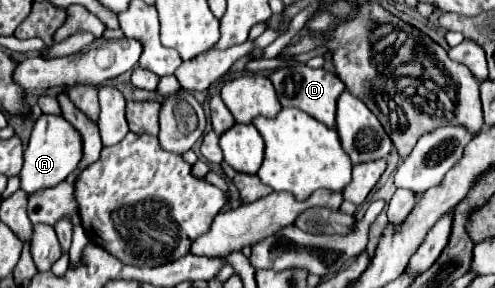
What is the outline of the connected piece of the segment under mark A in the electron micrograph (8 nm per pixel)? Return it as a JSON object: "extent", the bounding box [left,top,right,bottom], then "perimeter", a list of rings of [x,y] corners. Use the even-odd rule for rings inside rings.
{"extent":[20,114,82,196],"perimeter":[[[42,114],[32,130],[28,148],[24,150],[24,166],[20,170],[20,190],[24,190],[28,196],[36,194],[38,190],[52,188],[66,180],[68,174],[72,174],[78,168],[78,162],[82,158],[82,144],[80,134],[72,128],[64,116],[52,116]]]}

